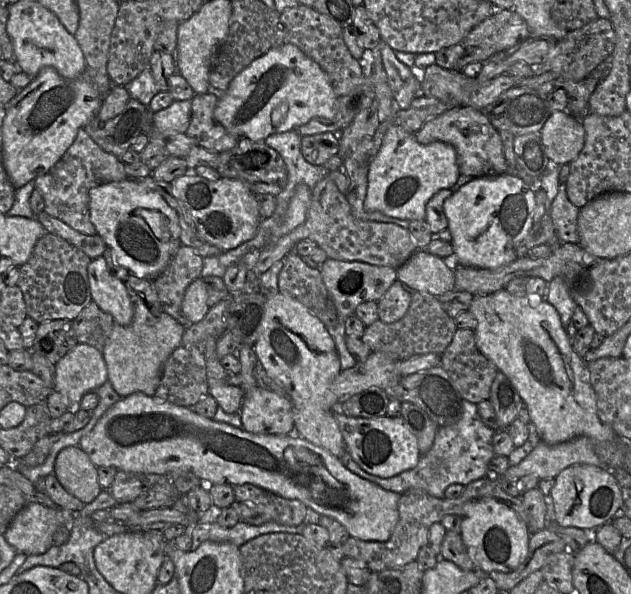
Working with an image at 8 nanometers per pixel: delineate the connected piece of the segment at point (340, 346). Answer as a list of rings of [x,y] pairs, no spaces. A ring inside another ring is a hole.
[[[294,251],[289,252],[282,259],[282,262],[283,266],[278,276],[278,291],[301,302],[323,322],[335,342],[341,369],[345,370],[354,367],[358,361],[347,349],[344,319],[338,314],[336,306],[323,282],[320,270],[309,267],[304,263],[301,256]]]

